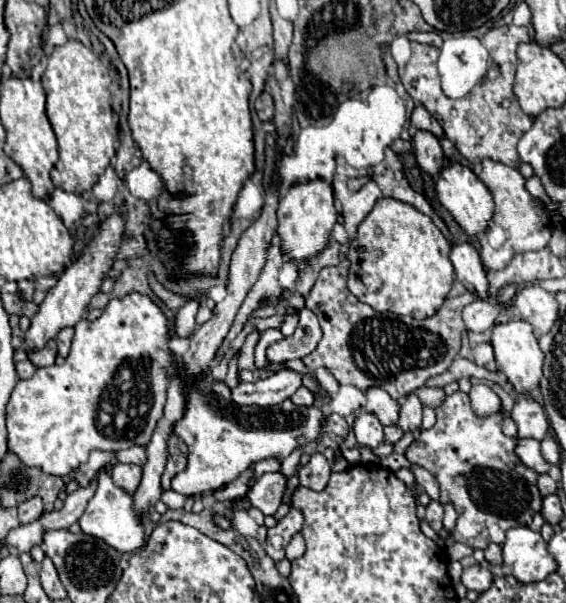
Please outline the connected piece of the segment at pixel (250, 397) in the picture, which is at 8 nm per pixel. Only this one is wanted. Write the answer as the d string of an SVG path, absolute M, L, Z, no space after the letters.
M281 369L267 379L259 379L257 383L239 383L239 387L231 389L233 401L237 405L277 405L289 399L301 385L301 373L291 369Z

